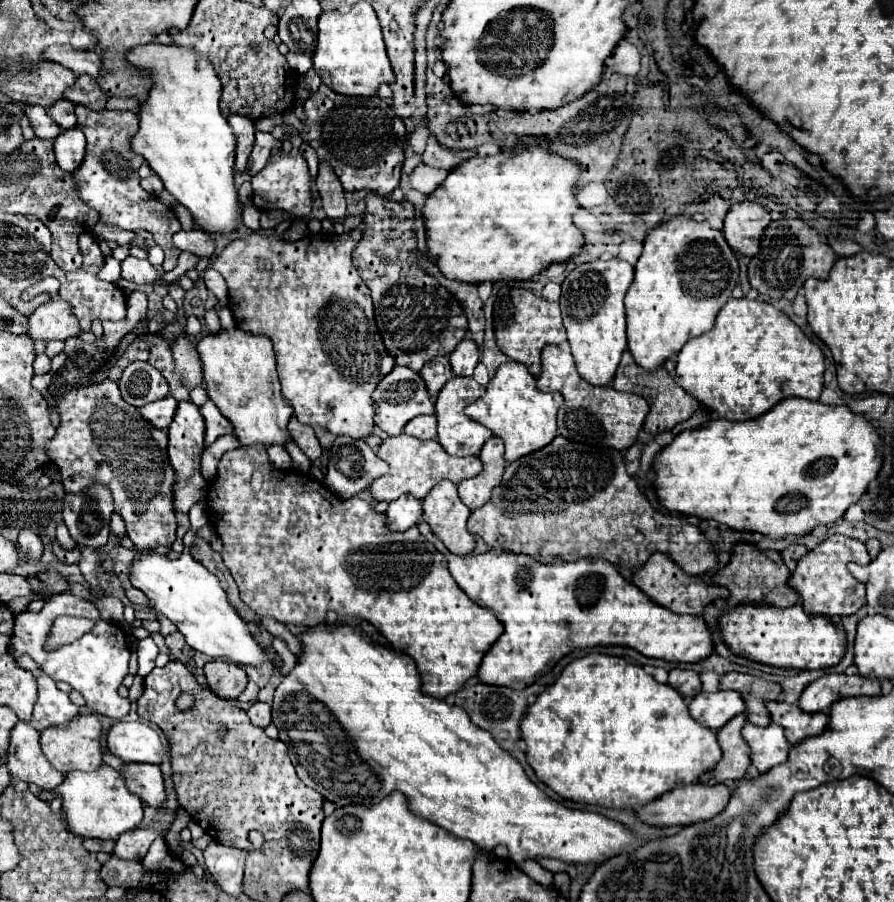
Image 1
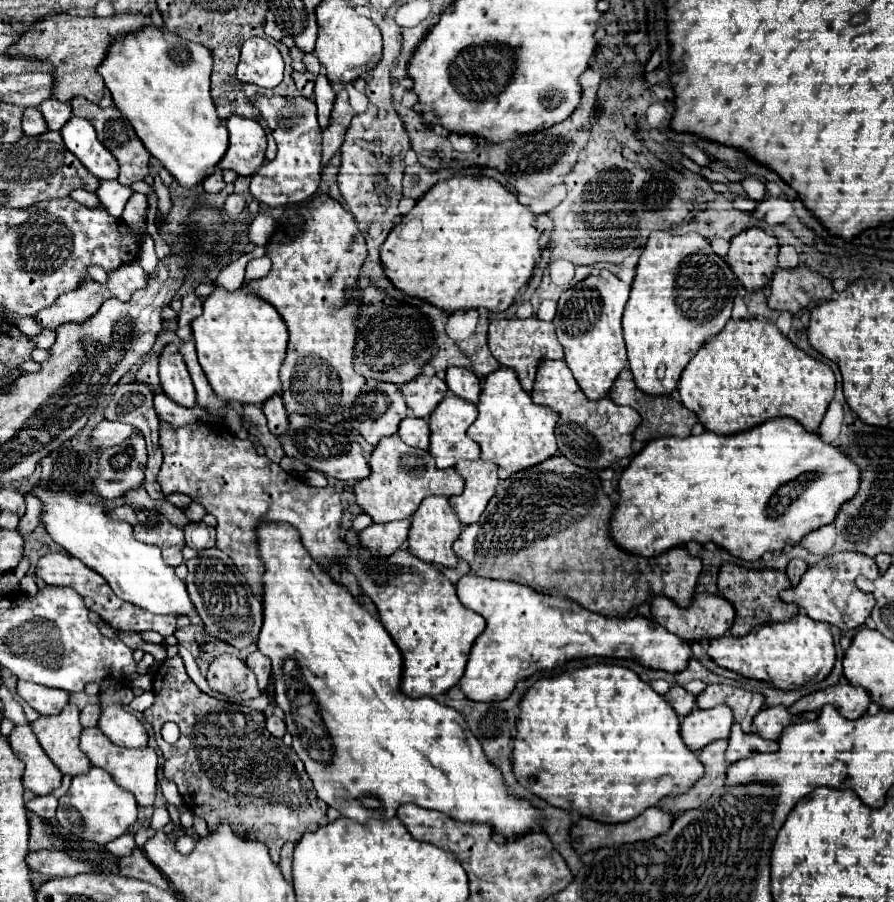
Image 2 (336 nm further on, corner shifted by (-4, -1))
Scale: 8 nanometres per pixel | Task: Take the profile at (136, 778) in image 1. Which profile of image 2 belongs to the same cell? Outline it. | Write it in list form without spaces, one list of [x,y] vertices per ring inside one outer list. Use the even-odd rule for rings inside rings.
[[[86,728],[82,732],[80,738],[80,748],[82,752],[86,752],[86,756],[90,758],[92,766],[98,766],[102,770],[106,770],[116,782],[118,786],[122,786],[124,790],[130,790],[136,796],[136,802],[140,806],[152,806],[154,804],[154,796],[156,796],[156,752],[152,748],[124,748],[124,746],[116,746],[112,744],[102,732],[100,728]]]

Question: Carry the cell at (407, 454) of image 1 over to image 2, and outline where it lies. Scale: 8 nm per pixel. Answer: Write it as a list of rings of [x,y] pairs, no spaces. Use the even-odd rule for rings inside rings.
[[[398,434],[386,436],[378,442],[370,456],[370,470],[372,474],[354,486],[356,502],[362,506],[362,510],[372,516],[374,522],[390,522],[390,520],[402,520],[412,518],[414,510],[420,506],[420,502],[426,496],[456,496],[462,494],[464,482],[462,476],[454,468],[438,470],[434,464],[434,458],[428,454],[428,450],[412,448]]]

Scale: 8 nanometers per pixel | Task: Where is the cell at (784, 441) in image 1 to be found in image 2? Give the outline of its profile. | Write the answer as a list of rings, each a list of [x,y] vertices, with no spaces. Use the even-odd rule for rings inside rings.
[[[774,418],[774,420],[766,420],[764,424],[754,426],[752,430],[746,432],[738,432],[738,434],[714,434],[710,430],[704,430],[698,436],[688,436],[688,438],[656,438],[650,440],[642,452],[632,460],[632,464],[624,470],[622,478],[620,478],[620,502],[614,510],[614,518],[612,518],[612,538],[618,540],[618,544],[622,548],[626,548],[632,554],[638,556],[658,556],[660,552],[666,552],[672,546],[680,546],[686,544],[690,540],[694,542],[714,542],[722,548],[726,548],[728,552],[734,552],[734,556],[742,558],[742,560],[758,560],[764,552],[780,552],[786,546],[796,546],[806,534],[832,524],[838,510],[842,508],[844,502],[848,502],[850,498],[854,498],[854,494],[858,492],[860,486],[860,470],[858,466],[854,466],[852,458],[846,458],[846,454],[842,454],[842,450],[838,446],[826,444],[822,440],[822,436],[818,432],[806,432],[806,428],[798,426],[798,422],[794,418]]]

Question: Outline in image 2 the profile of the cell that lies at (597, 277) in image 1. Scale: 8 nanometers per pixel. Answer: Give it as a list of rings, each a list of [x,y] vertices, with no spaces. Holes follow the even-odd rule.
[[[604,268],[600,270],[600,274],[592,274],[584,278],[582,282],[578,282],[574,288],[564,290],[558,300],[558,312],[554,316],[554,326],[556,326],[558,340],[564,348],[564,360],[570,366],[578,386],[590,400],[600,400],[608,396],[616,376],[626,366],[626,346],[622,338],[622,312],[628,302],[628,294],[630,294],[630,286],[622,282],[616,274]]]

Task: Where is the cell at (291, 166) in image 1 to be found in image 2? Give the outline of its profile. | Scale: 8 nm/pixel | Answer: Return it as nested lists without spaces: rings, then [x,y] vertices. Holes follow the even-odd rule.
[[[260,96],[254,102],[262,116],[266,118],[272,136],[278,144],[278,154],[272,162],[264,162],[258,172],[252,176],[250,182],[250,194],[266,204],[268,208],[286,208],[304,202],[310,198],[320,184],[320,154],[322,154],[322,130],[316,120],[316,106],[312,100],[294,96],[294,98],[282,98],[282,96]]]

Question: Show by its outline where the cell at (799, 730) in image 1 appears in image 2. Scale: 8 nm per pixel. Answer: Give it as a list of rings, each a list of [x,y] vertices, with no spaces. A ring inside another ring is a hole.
[[[772,706],[772,708],[764,708],[756,714],[754,718],[754,730],[768,740],[778,740],[782,730],[794,722],[804,722],[804,720],[814,720],[818,714],[816,712],[806,712],[806,714],[798,714],[792,716],[788,712],[788,708],[784,706]]]

